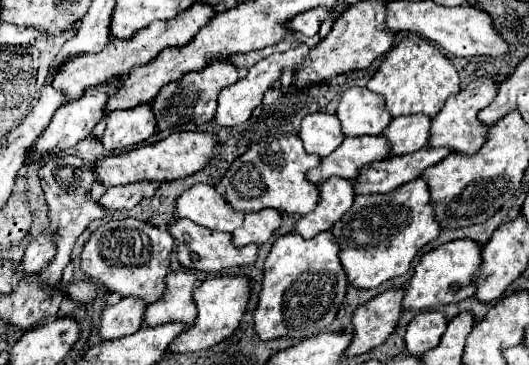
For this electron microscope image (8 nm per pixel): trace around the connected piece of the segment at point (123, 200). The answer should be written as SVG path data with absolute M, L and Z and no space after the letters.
M135 182L127 186L115 186L109 188L101 198L99 204L105 206L105 210L131 210L137 206L141 200L151 198L157 192L157 184L153 182Z

